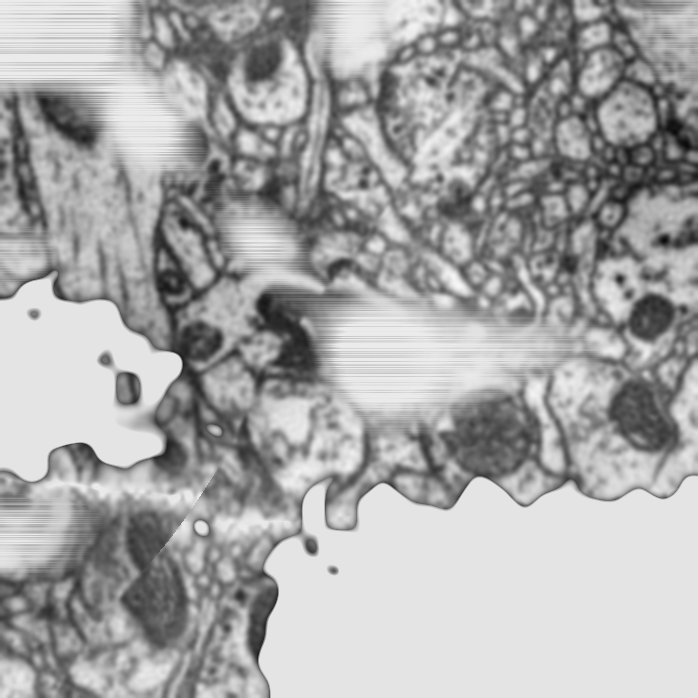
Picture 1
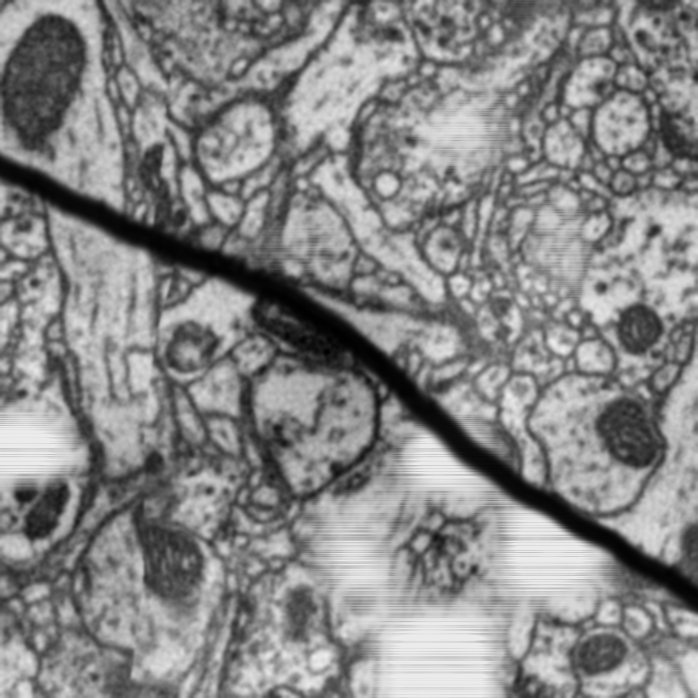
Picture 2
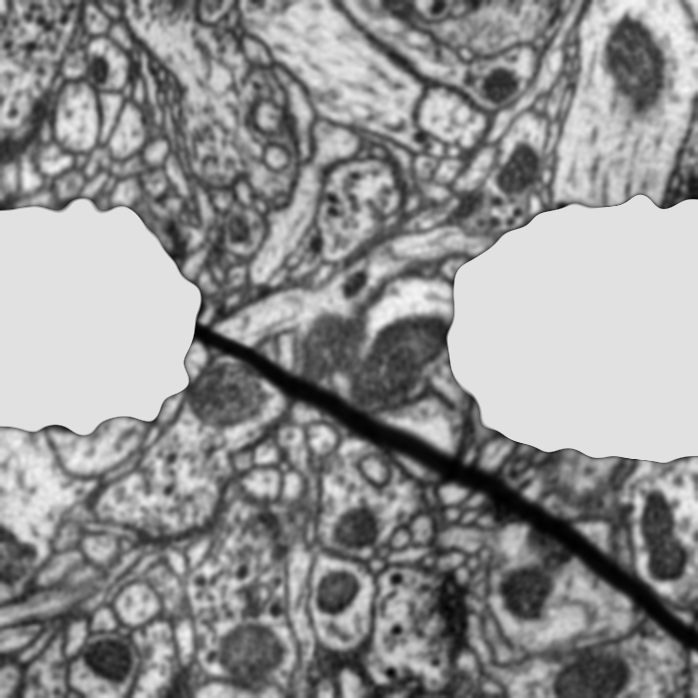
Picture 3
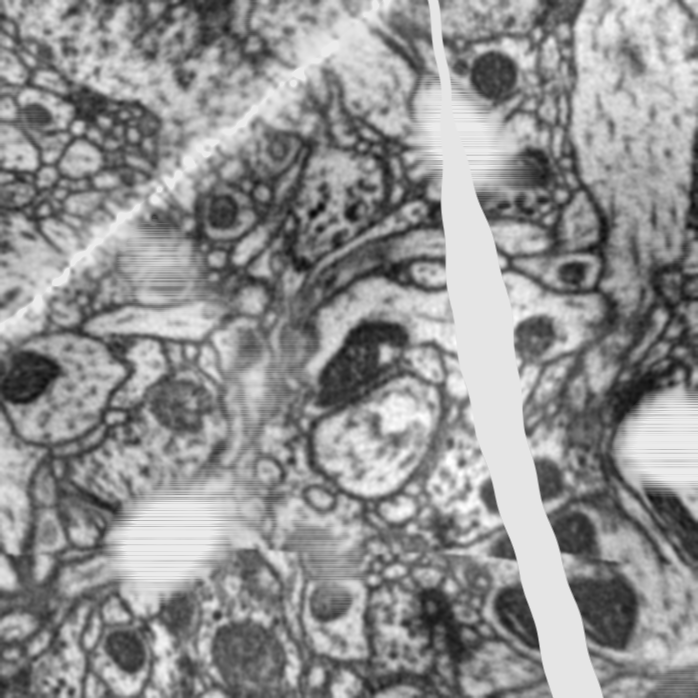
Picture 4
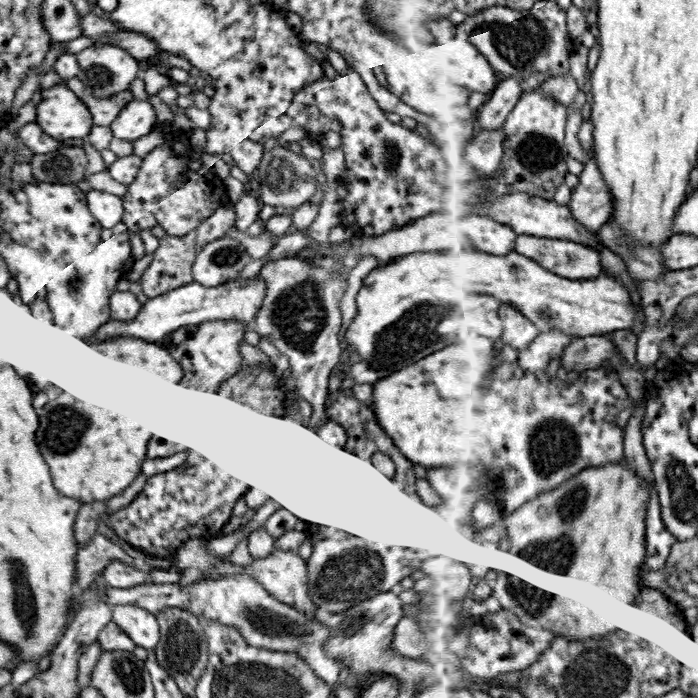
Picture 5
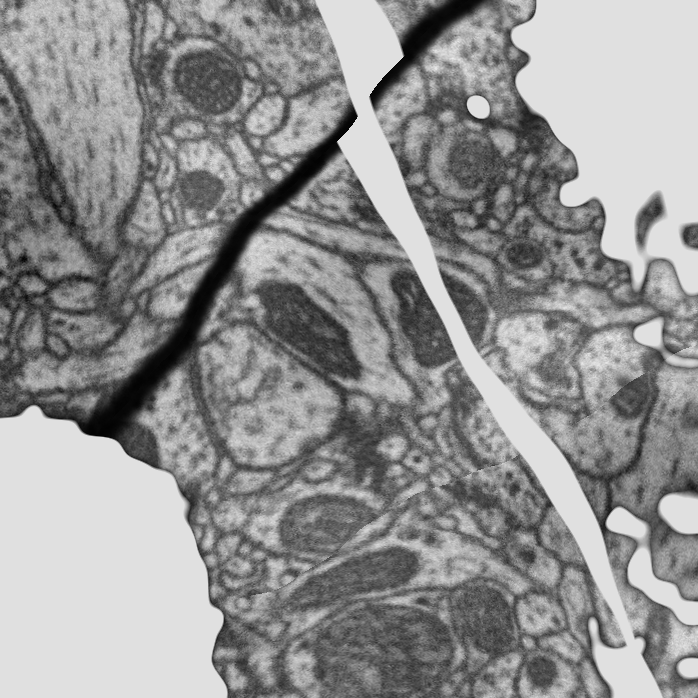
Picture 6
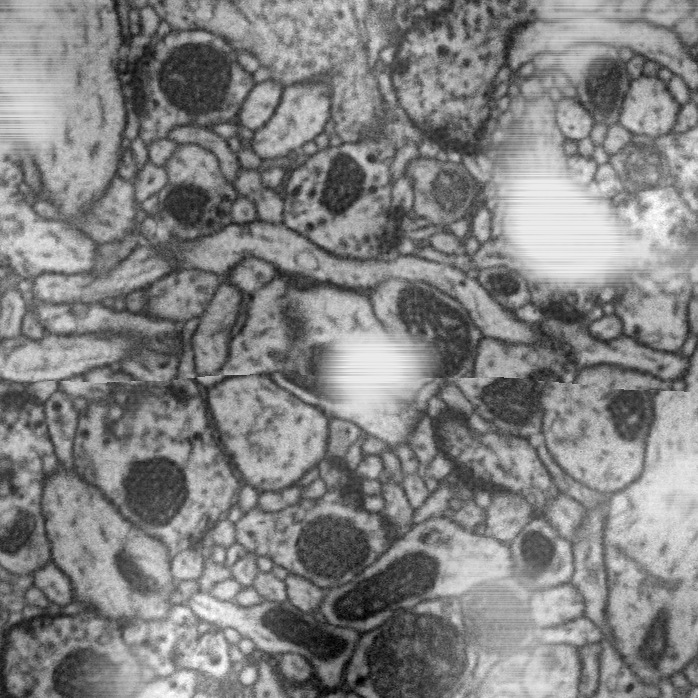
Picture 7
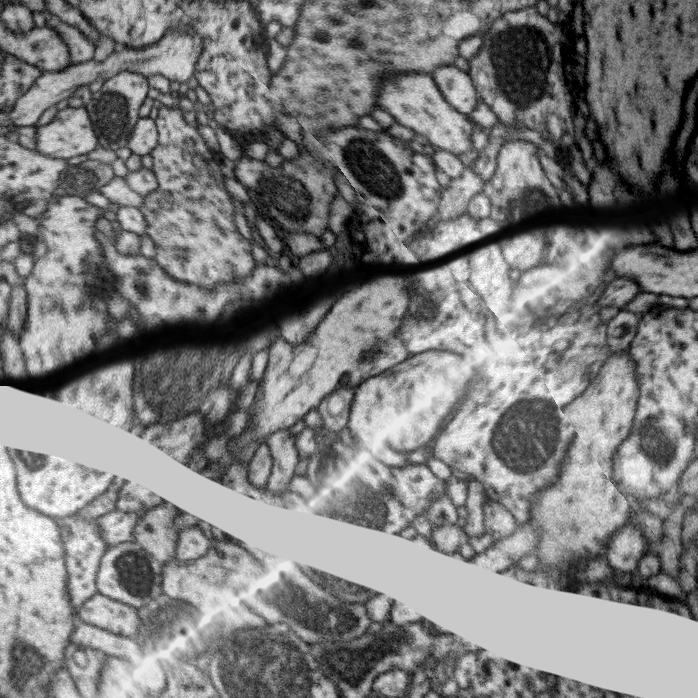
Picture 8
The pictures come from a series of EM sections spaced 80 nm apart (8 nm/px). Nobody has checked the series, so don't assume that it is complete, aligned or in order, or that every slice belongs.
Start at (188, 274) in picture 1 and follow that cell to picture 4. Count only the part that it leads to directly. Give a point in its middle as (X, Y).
(578, 231)

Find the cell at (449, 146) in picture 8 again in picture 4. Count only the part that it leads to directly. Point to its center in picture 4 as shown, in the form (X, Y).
(311, 32)

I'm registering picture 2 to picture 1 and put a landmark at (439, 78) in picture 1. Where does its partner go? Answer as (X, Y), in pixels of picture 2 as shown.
(408, 125)

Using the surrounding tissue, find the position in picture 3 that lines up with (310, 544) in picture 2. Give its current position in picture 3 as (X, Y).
(403, 536)

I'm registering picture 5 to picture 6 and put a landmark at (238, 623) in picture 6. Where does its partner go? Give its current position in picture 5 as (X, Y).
(385, 632)

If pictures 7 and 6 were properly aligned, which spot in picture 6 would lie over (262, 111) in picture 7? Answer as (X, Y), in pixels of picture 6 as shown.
(264, 121)

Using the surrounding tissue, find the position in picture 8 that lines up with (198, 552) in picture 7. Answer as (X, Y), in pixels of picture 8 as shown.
(482, 507)

